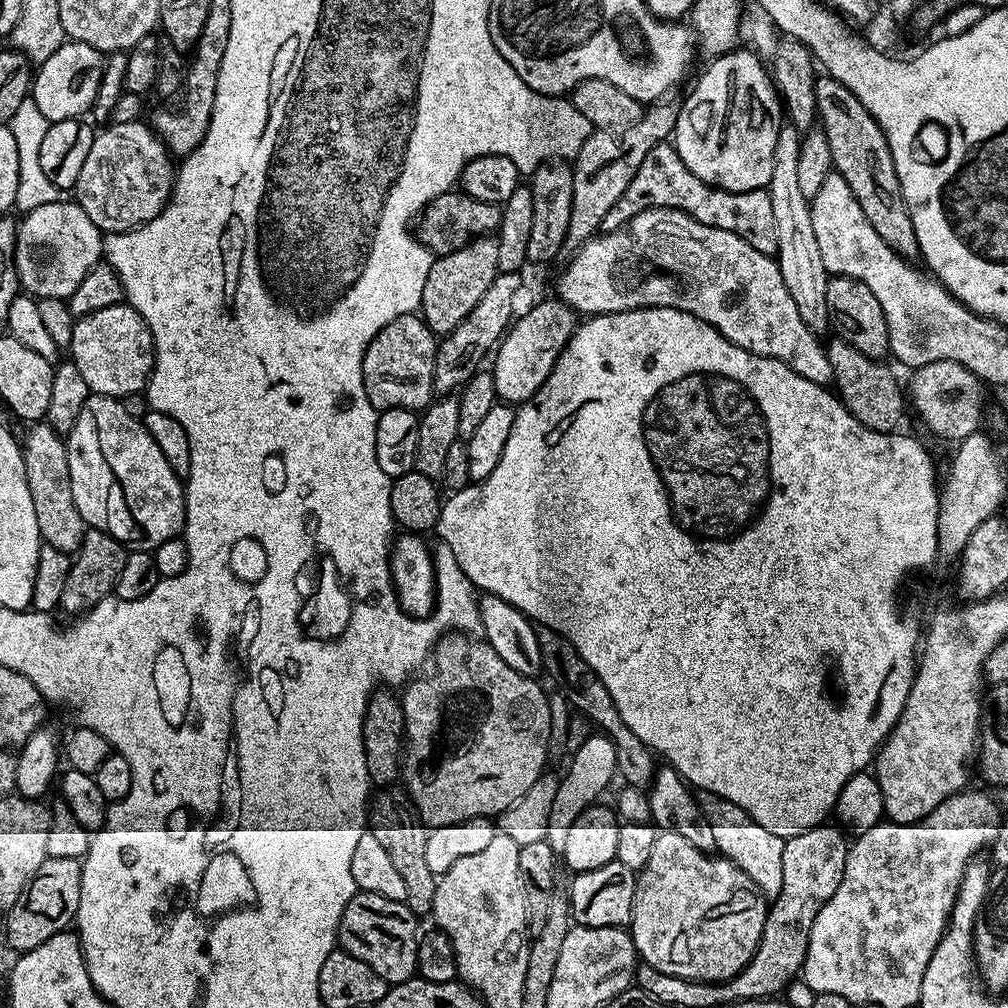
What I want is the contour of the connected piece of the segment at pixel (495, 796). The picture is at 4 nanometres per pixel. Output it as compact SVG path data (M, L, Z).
M449 632L447 636L440 637L434 649L436 660L436 673L433 676L421 675L408 681L403 689L404 696L400 700L400 708L404 711L404 741L402 744L402 784L406 789L407 799L414 809L417 817L429 829L438 826L450 826L467 820L481 818L496 818L500 813L507 812L513 804L524 797L526 790L538 782L540 776L545 775L544 763L548 760L548 750L552 743L551 738L551 708L548 705L549 693L540 689L540 680L531 676L518 674L518 670L510 670L498 654L483 639L473 638L462 632Z

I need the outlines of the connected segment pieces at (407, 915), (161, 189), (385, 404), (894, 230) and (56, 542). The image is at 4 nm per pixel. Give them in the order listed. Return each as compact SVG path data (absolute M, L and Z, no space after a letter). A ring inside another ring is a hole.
M357 891L342 914L336 938L343 951L366 962L374 974L378 974L391 986L417 975L416 959L420 942L416 924L418 918L403 900L391 900L378 894Z
M131 120L121 124L109 123L92 137L90 154L86 154L86 162L78 174L78 182L74 189L74 200L86 210L90 222L98 226L101 233L128 232L132 228L141 228L143 224L153 220L168 204L174 183L173 157L164 146L164 141L152 131L147 123Z
M416 314L394 318L394 322L378 330L362 358L364 393L377 410L405 408L419 414L432 403L437 343L436 333L431 332L427 322Z
M827 74L821 75L816 82L816 115L819 127L826 134L826 142L830 142L835 175L846 178L846 186L854 190L854 198L858 198L858 206L862 206L866 222L874 226L878 238L882 238L882 242L886 242L886 246L890 246L890 250L897 252L903 260L919 261L920 247L906 198L902 194L902 182L898 182L898 170L894 170L894 158L890 154L886 134L876 119L850 90L846 90L846 86L842 86L842 82Z
M36 422L29 428L32 429L25 434L24 440L22 436L22 459L30 498L34 502L34 518L38 518L41 541L54 546L54 550L75 554L84 541L86 525L70 494L68 449L61 433L56 432L48 423Z

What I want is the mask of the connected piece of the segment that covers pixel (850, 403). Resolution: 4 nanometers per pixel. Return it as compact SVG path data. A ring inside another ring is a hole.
M839 338L827 341L826 351L832 371L831 383L836 384L835 391L845 410L870 430L895 433L904 416L904 408L906 412L906 396L902 391L902 384L896 381L896 376L887 368L887 363L862 354L862 350L854 350L850 342Z

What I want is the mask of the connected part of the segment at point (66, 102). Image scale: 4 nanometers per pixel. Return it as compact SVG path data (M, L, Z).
M68 40L58 50L54 50L54 54L50 54L50 58L46 58L46 62L42 62L35 69L30 99L36 103L38 110L42 110L42 114L49 122L62 122L63 120L75 120L83 117L84 111L88 107L89 111L95 105L98 86L102 82L102 74L104 73L105 59L105 53L94 50L94 46L86 46L77 40Z

